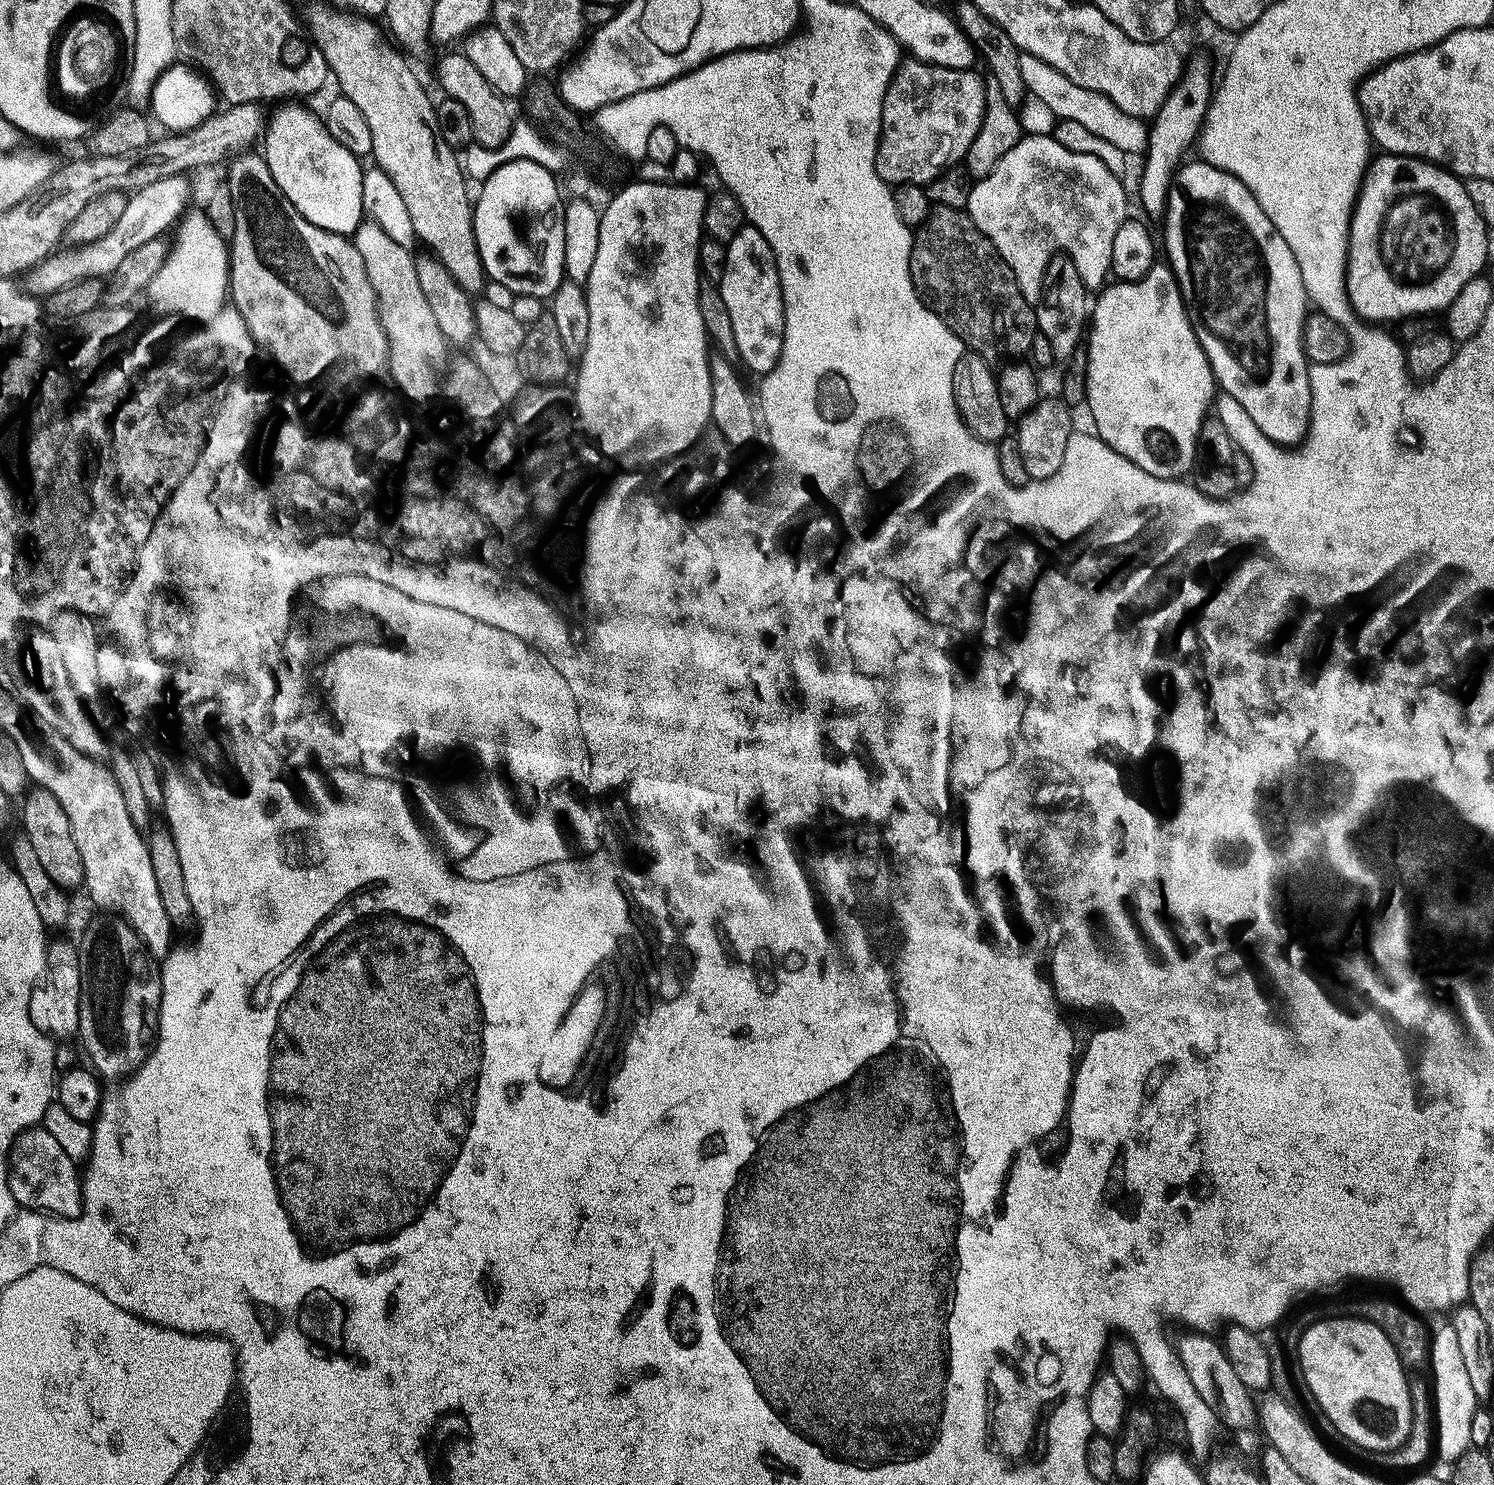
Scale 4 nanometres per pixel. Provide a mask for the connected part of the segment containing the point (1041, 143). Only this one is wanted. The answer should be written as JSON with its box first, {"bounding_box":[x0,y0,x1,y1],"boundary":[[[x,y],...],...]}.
{"bounding_box":[966,134,1130,306],"boundary":[[[1028,134],[1018,142],[1018,146],[1014,146],[1014,150],[1010,150],[1010,154],[1006,154],[1006,158],[1002,158],[1002,162],[998,162],[998,166],[994,166],[994,170],[988,177],[973,183],[970,202],[966,211],[968,217],[978,226],[978,230],[982,230],[984,237],[996,247],[998,254],[1004,260],[1004,265],[1014,274],[1026,302],[1036,306],[1041,303],[1044,295],[1047,270],[1052,265],[1053,260],[1066,253],[1064,244],[1068,244],[1068,240],[1076,240],[1076,236],[1104,236],[1104,240],[1115,240],[1124,224],[1128,223],[1130,220],[1130,215],[1128,215],[1128,192],[1124,189],[1123,183],[1125,181],[1121,177],[1112,174],[1098,157],[1091,157],[1090,154],[1078,154],[1068,150],[1060,145],[1055,135],[1052,134],[1048,134],[1048,136],[1032,136],[1032,134]]]}

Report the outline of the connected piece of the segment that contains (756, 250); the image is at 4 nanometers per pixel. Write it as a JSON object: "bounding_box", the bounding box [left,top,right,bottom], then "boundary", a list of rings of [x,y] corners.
{"bounding_box":[718,226,788,378],"boundary":[[[751,226],[742,227],[726,247],[728,257],[724,277],[718,282],[722,302],[726,302],[726,310],[730,310],[734,342],[738,342],[742,364],[763,378],[776,369],[782,358],[788,317],[774,250],[757,228]]]}

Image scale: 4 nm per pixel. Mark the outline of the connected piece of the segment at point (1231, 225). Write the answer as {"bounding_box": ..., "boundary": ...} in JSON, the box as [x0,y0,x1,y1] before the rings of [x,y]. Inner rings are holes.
{"bounding_box":[1162,162,1312,449],"boundary":[[[1188,162],[1181,167],[1168,195],[1168,210],[1162,217],[1167,263],[1180,284],[1192,328],[1210,362],[1219,391],[1234,398],[1270,442],[1295,449],[1308,437],[1312,421],[1310,363],[1303,346],[1310,297],[1304,288],[1300,267],[1270,218],[1266,218],[1262,206],[1258,206],[1242,182],[1231,179],[1214,166],[1195,163]]]}

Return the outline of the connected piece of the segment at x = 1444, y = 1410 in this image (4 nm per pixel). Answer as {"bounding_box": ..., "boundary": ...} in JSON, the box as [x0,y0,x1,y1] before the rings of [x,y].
{"bounding_box":[1430,1326,1478,1462],"boundary":[[[1451,1326],[1435,1329],[1432,1336],[1432,1359],[1430,1369],[1436,1375],[1434,1380],[1434,1416],[1438,1421],[1438,1456],[1447,1462],[1462,1458],[1472,1447],[1470,1430],[1474,1422],[1474,1414],[1478,1401],[1466,1372],[1465,1359],[1461,1355],[1461,1344],[1455,1330]]]}

